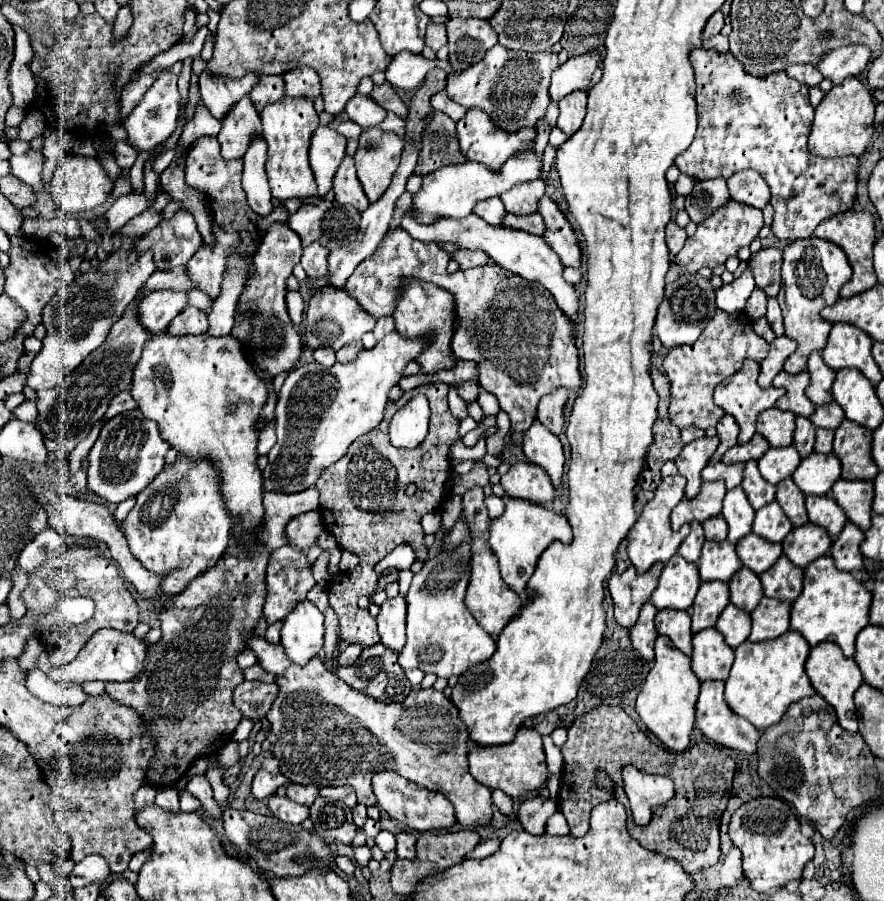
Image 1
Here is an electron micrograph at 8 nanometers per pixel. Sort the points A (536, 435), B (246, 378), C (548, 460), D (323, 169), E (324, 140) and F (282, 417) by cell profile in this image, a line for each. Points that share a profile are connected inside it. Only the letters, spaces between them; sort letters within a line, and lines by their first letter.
A C
B
D E
F

